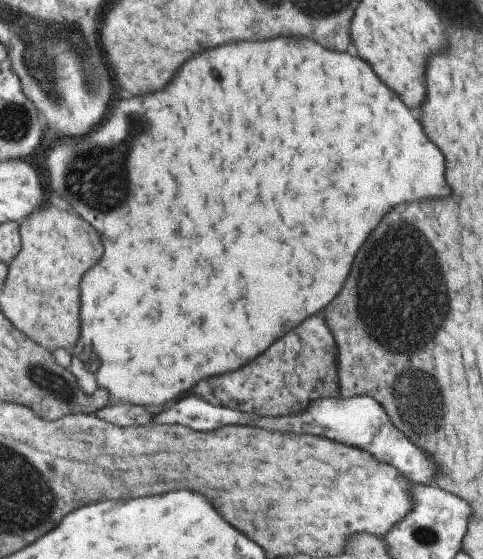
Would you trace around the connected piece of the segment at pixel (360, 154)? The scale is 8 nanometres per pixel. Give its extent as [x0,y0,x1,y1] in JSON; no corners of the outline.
[46,37,446,405]

